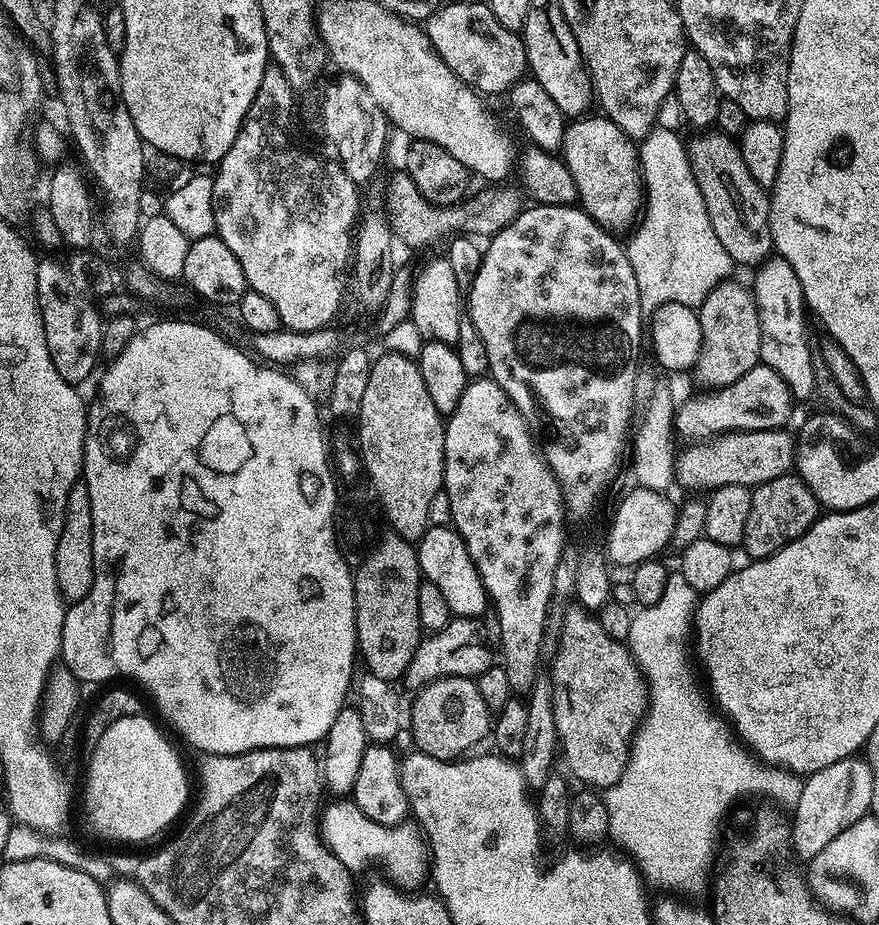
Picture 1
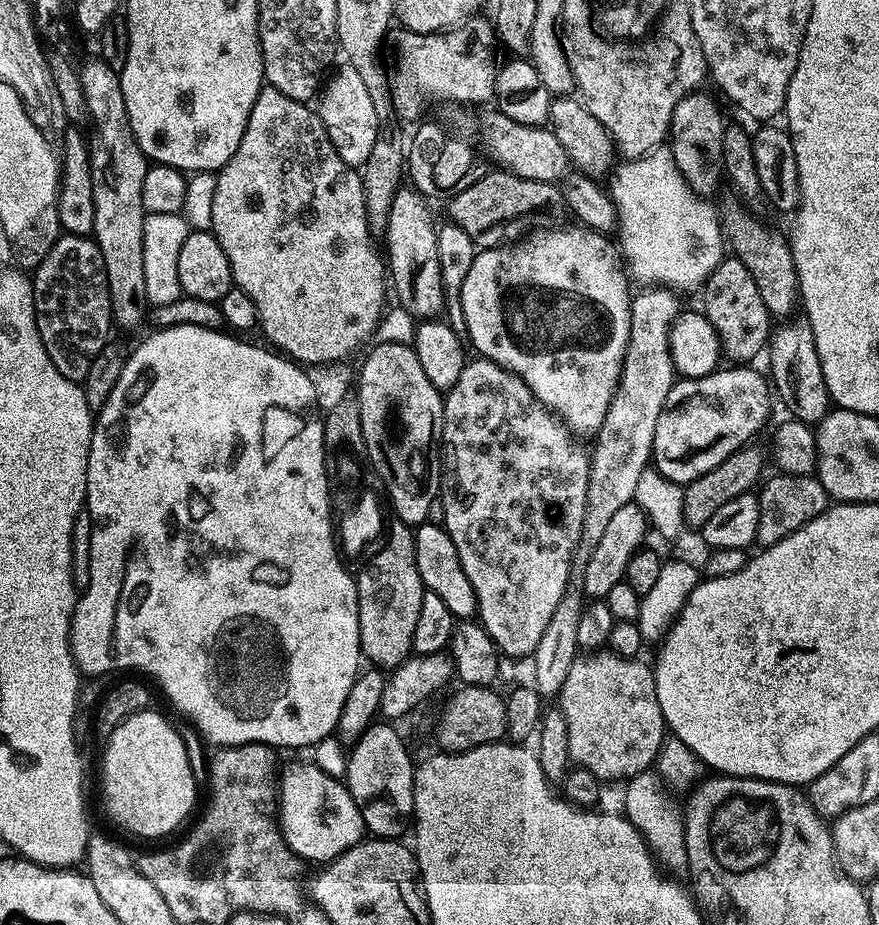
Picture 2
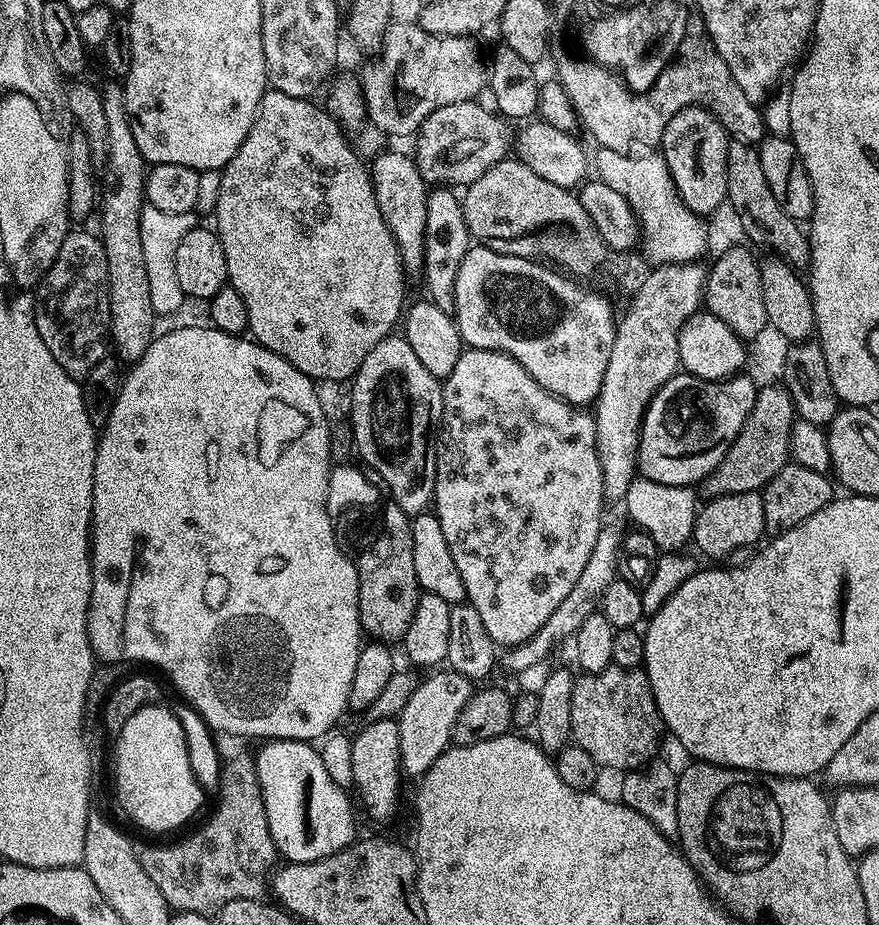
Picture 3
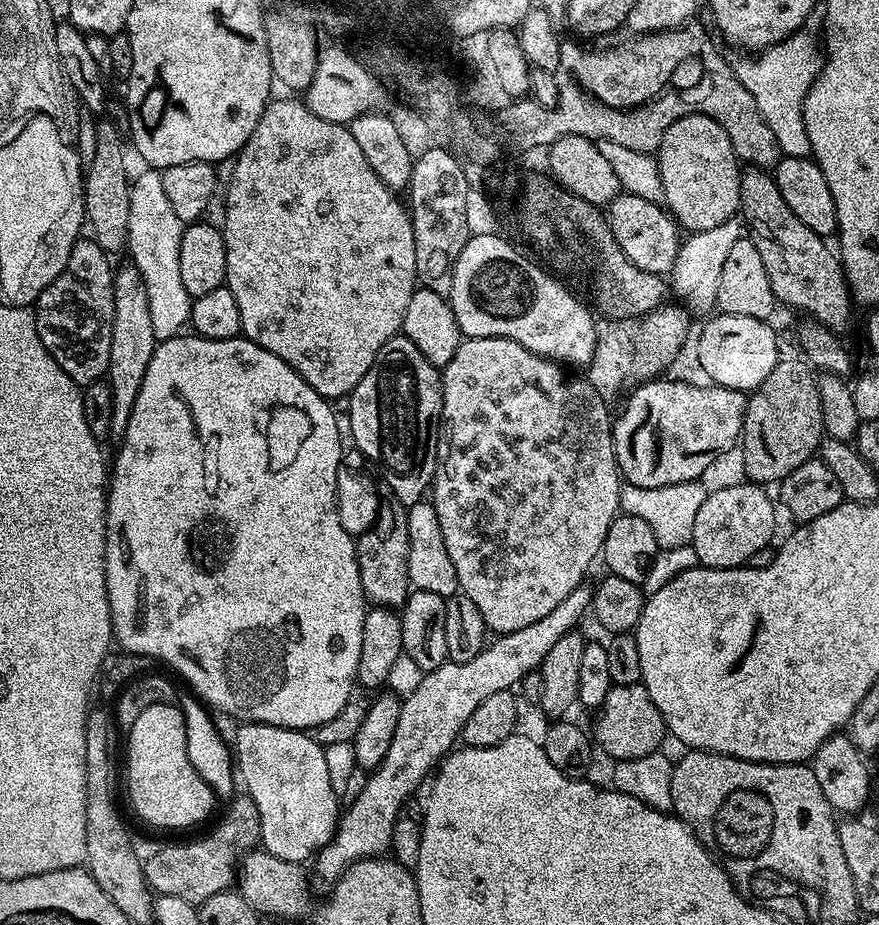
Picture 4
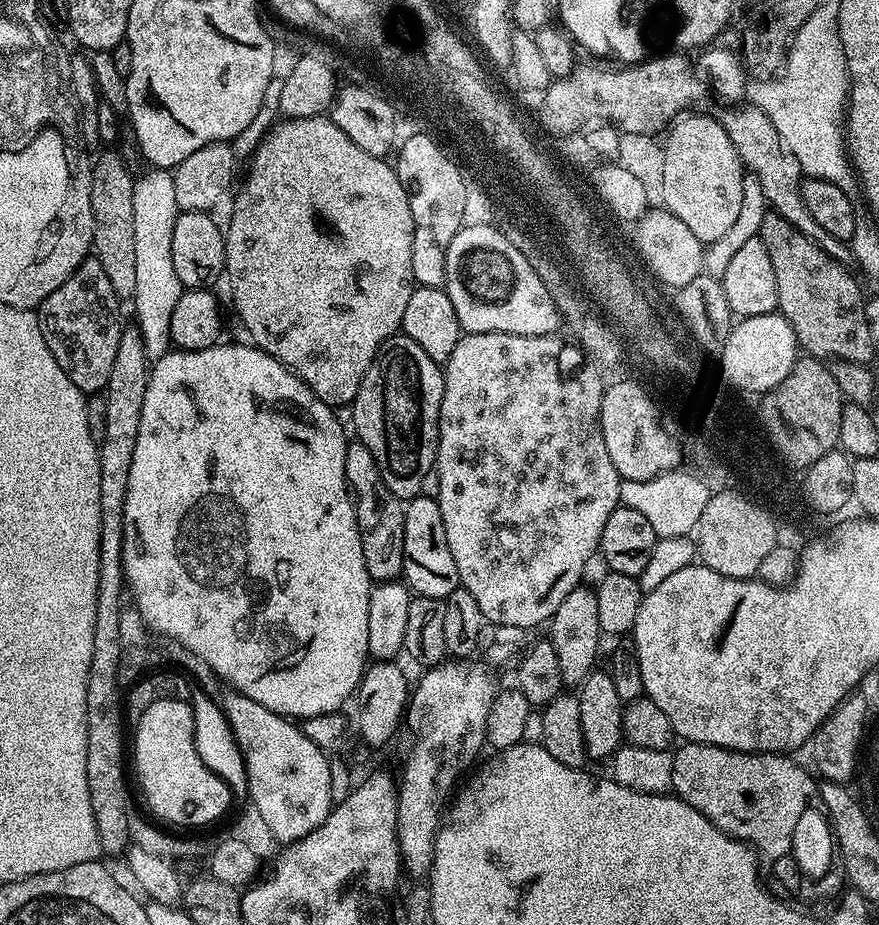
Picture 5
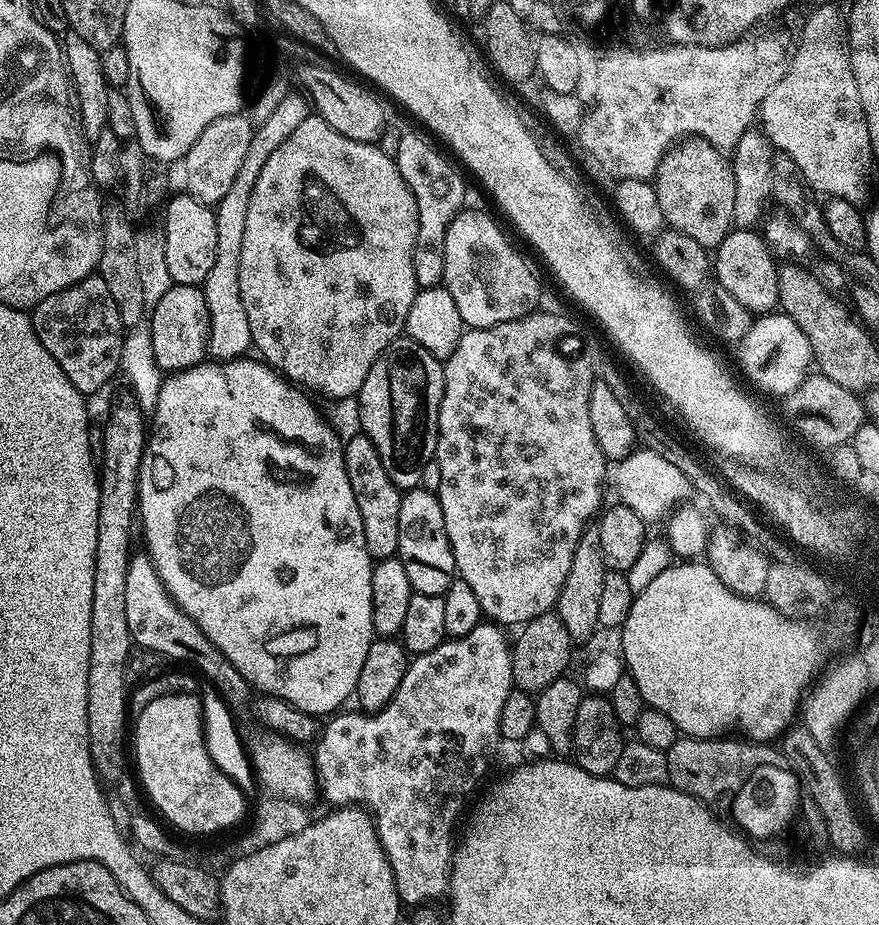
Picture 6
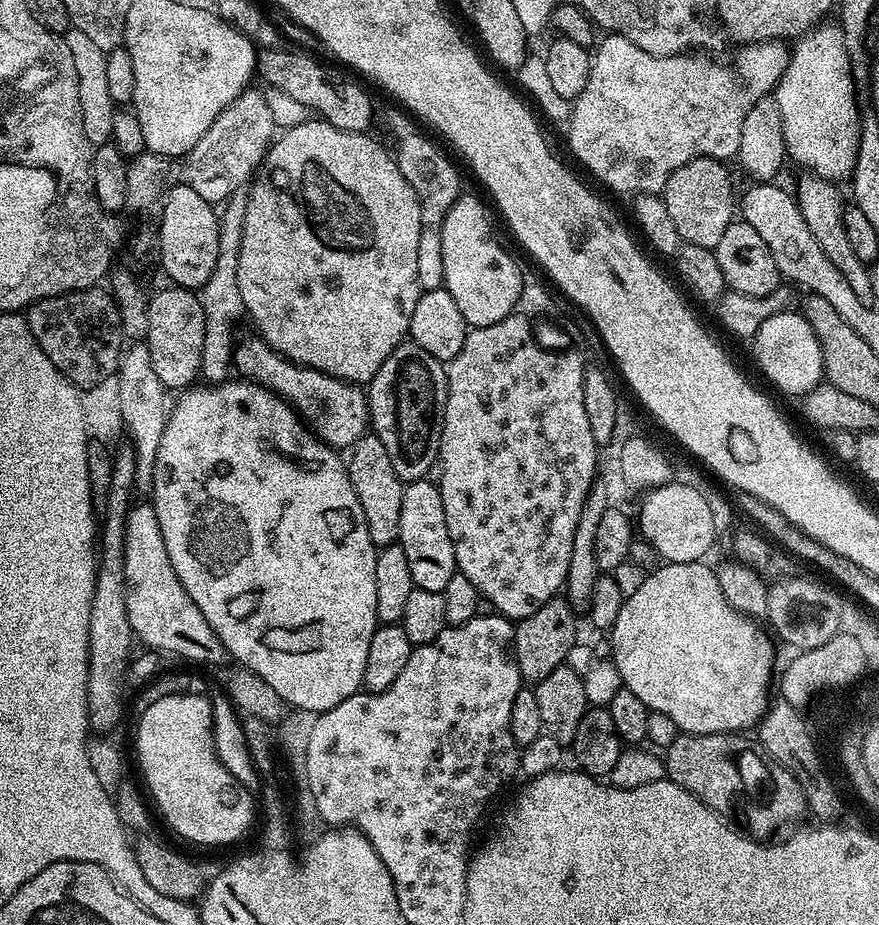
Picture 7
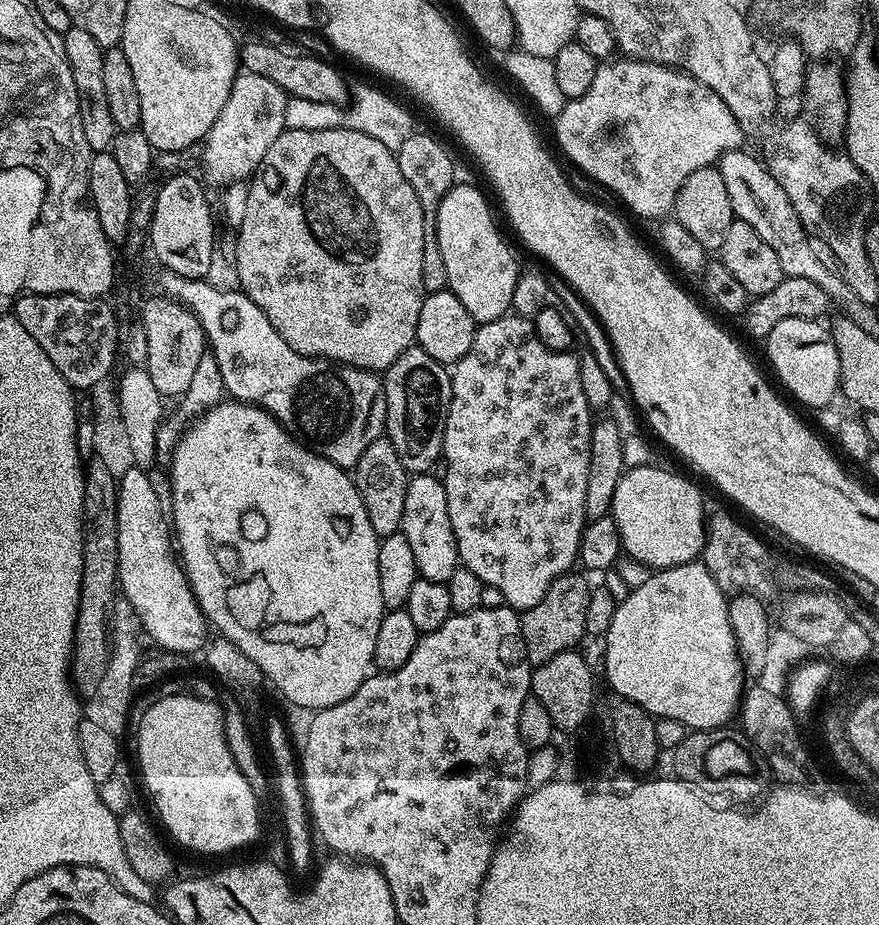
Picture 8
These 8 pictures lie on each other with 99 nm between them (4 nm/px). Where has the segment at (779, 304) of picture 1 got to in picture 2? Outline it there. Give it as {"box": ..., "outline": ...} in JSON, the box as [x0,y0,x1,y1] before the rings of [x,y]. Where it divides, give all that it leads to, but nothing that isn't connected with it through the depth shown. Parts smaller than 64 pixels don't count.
{"box":[766,318,830,426],"outline":[[[799,318],[793,324],[784,324],[771,333],[766,345],[766,357],[772,367],[770,384],[775,395],[788,407],[787,415],[809,426],[819,424],[821,418],[830,411],[830,397],[826,378],[822,378],[822,366],[818,350],[814,346],[814,334],[807,319]]]}

